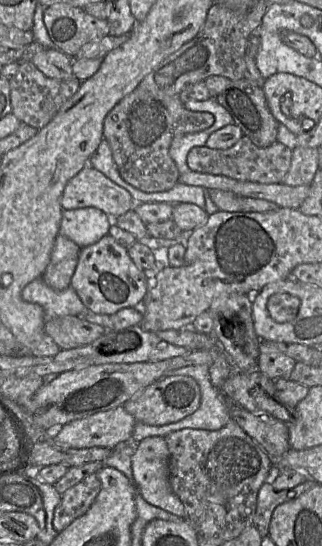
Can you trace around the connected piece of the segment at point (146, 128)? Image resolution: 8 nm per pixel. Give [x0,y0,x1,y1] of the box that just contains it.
[103,89,215,193]

